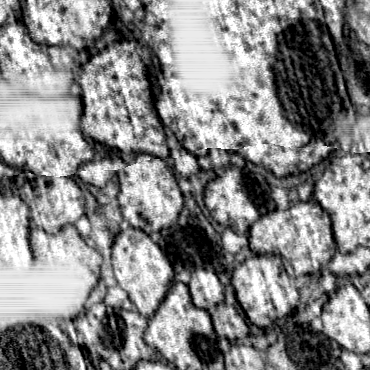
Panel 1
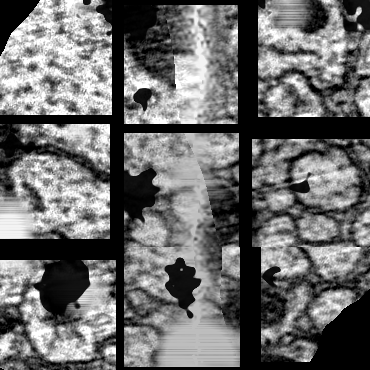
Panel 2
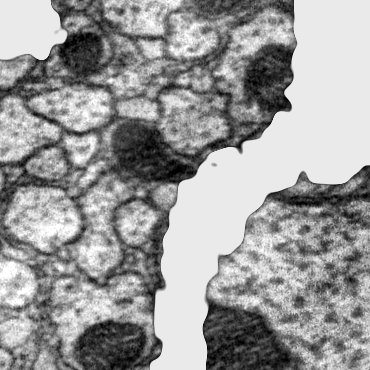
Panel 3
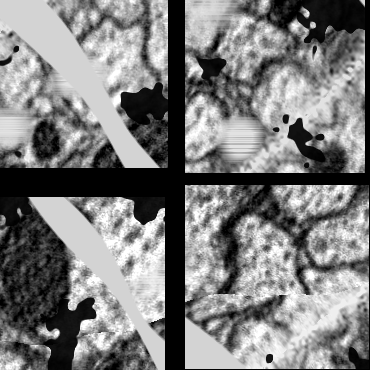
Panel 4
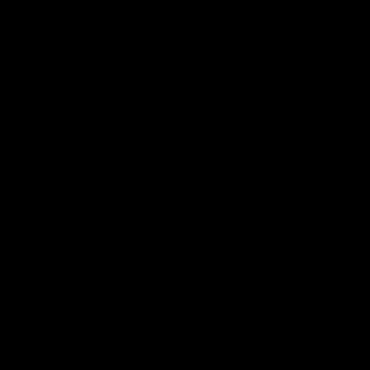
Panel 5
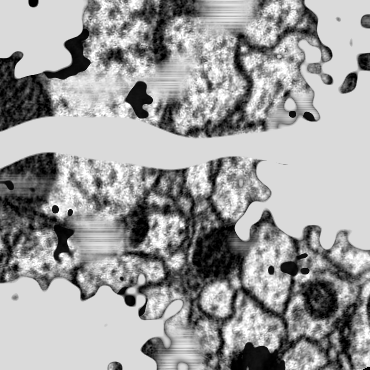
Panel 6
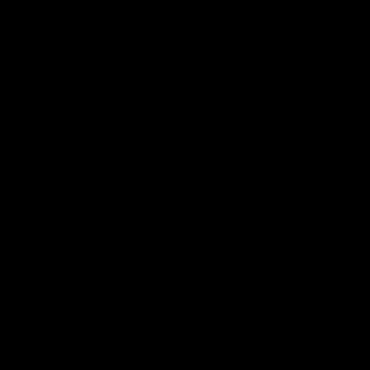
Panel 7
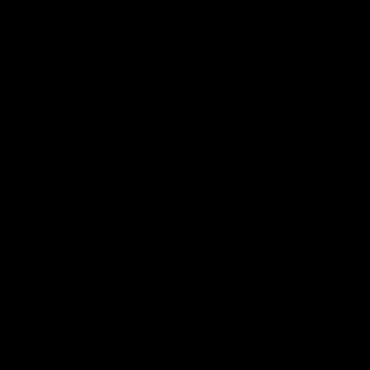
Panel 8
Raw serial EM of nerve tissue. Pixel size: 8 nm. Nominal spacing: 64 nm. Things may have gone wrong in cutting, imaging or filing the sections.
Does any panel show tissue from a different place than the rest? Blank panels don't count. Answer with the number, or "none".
none

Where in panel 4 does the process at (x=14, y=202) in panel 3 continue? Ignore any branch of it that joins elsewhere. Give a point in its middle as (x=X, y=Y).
(x=284, y=94)

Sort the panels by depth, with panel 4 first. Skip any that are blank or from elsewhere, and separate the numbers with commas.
4, 1, 6, 2, 3

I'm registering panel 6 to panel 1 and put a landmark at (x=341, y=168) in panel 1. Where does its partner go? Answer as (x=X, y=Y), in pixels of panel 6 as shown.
(x=49, y=236)

